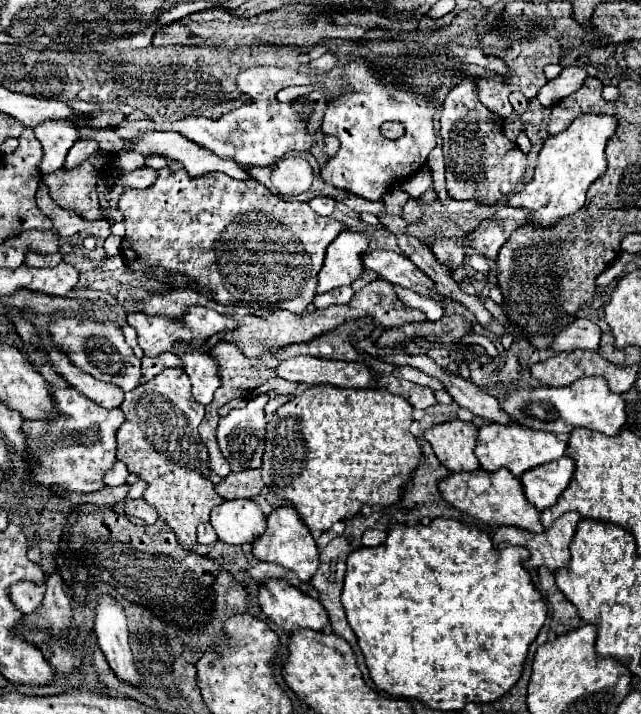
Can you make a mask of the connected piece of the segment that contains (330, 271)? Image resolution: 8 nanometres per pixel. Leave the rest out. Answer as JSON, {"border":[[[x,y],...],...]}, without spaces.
{"border":[[[342,232],[326,250],[324,266],[318,272],[316,294],[350,286],[364,272],[362,254],[368,250],[368,236],[362,232]]]}

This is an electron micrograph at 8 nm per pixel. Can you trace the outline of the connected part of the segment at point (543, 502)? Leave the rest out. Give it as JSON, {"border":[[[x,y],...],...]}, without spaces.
{"border":[[[562,456],[554,462],[530,468],[520,476],[520,482],[524,486],[528,502],[542,512],[544,508],[556,504],[558,496],[566,490],[572,474],[574,474],[574,460]]]}

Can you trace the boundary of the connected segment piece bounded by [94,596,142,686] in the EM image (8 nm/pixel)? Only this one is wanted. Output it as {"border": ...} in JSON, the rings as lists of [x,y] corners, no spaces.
{"border":[[[100,596],[96,606],[94,630],[98,646],[102,648],[112,672],[130,686],[142,686],[142,674],[138,672],[138,664],[130,646],[126,616],[122,606],[114,598]]]}

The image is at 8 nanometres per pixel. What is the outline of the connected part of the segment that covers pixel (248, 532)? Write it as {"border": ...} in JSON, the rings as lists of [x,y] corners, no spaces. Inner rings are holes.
{"border":[[[224,500],[210,514],[218,538],[226,544],[254,542],[266,530],[266,516],[252,500]]]}

